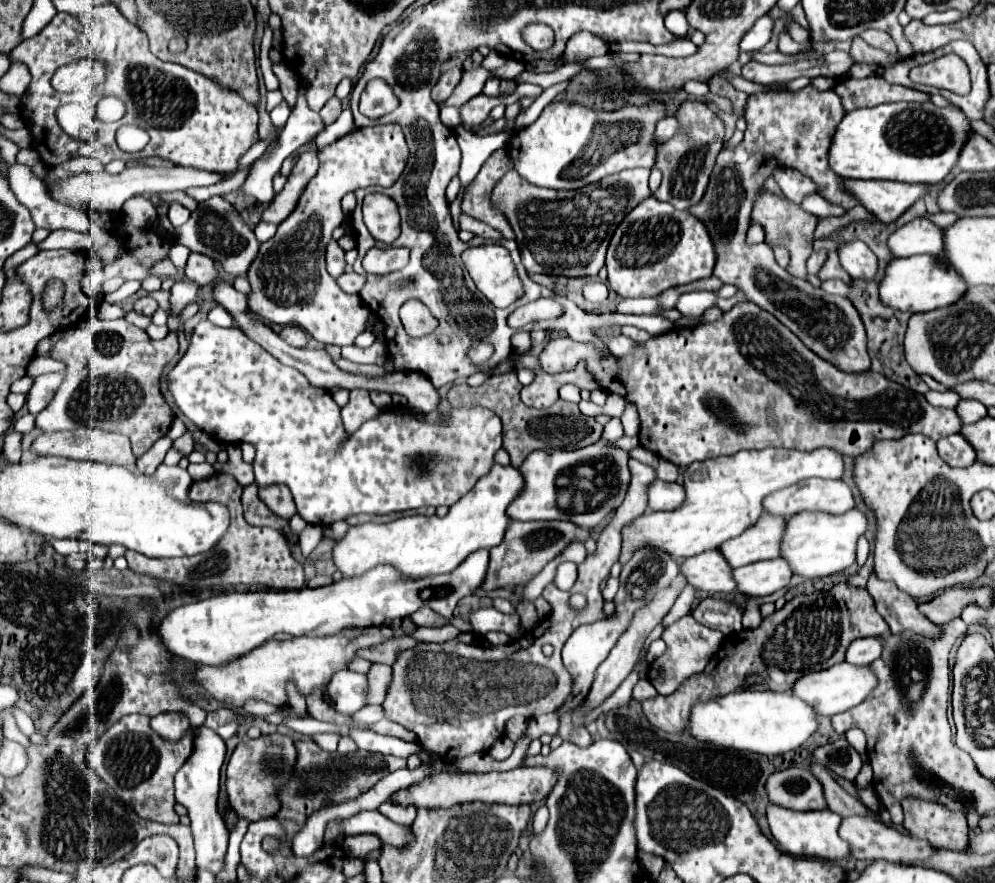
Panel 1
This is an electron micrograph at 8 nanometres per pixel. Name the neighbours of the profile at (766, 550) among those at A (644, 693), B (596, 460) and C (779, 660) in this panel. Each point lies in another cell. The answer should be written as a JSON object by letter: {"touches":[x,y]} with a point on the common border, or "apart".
{"A":"apart","B":"apart","C":"apart"}

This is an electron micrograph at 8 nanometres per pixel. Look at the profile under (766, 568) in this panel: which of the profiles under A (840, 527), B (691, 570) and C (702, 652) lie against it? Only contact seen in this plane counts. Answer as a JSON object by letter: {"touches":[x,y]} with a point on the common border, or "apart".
{"A":{"touches":[787,565]},"B":{"touches":[733,580]},"C":"apart"}

